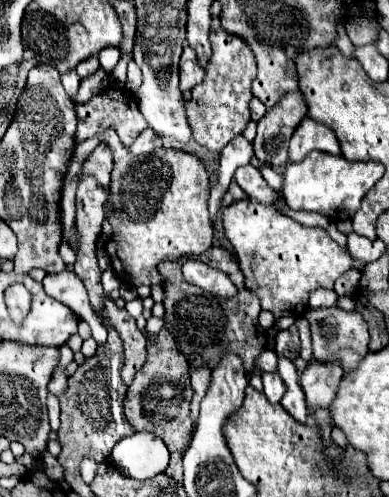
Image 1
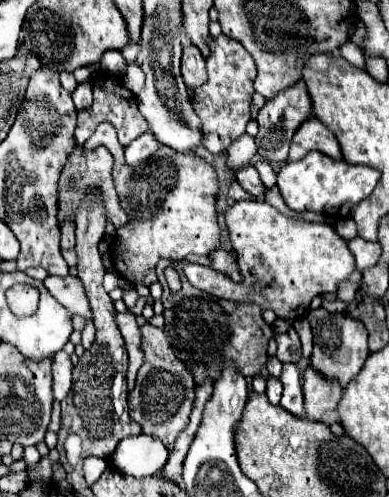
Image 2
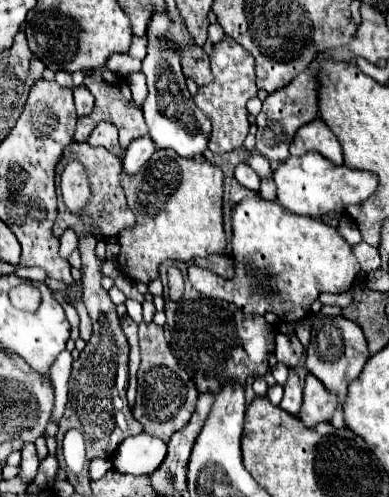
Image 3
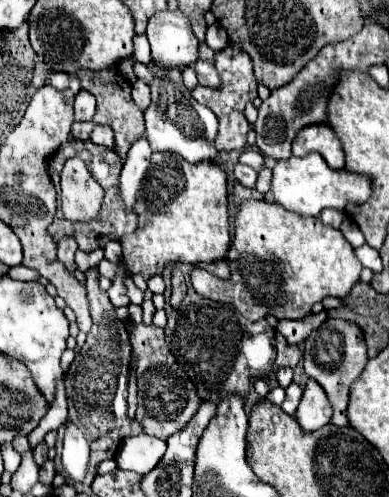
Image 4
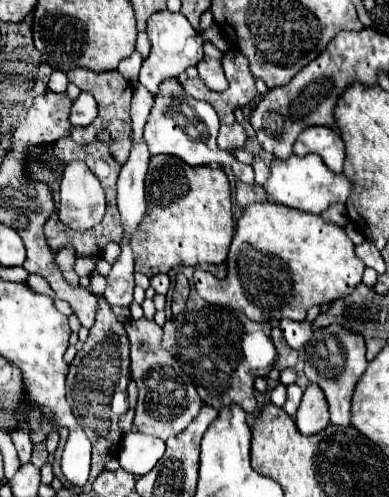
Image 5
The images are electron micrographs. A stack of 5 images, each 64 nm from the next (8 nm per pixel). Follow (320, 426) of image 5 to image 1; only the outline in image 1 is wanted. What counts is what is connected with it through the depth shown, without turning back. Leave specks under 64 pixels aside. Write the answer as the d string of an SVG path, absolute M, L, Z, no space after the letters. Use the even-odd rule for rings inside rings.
M312 360L306 366L306 370L300 374L300 384L306 394L306 404L310 414L320 408L324 410L330 408L330 404L336 398L340 380L342 372L340 368L336 368L336 364L332 364L332 368L322 368L322 364L316 364L316 360Z

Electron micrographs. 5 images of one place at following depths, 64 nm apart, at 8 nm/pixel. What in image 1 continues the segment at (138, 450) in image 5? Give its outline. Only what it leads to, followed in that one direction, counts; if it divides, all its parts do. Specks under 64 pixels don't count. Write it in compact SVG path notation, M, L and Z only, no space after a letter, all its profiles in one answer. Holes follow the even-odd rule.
M148 432L122 438L112 450L112 464L134 480L148 480L166 470L170 452L166 444Z

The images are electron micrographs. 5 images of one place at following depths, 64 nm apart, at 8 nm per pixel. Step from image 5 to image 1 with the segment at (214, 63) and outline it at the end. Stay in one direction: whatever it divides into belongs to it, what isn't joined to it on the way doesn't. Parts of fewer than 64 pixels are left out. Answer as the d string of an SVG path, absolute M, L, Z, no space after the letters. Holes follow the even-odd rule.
M186 46L180 58L180 88L192 90L196 84L200 84L204 80L204 68L200 68L196 52Z

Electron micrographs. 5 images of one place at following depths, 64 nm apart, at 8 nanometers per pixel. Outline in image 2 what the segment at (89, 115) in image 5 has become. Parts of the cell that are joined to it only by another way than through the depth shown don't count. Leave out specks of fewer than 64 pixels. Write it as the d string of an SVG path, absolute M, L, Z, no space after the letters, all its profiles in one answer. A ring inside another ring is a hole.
M90 82L78 84L76 90L72 92L72 98L74 98L76 110L88 110L92 106L92 84Z

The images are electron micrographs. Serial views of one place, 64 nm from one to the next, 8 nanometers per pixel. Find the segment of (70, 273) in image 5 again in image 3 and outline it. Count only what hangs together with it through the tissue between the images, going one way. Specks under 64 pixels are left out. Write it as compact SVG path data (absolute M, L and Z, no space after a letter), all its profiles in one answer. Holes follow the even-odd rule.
M66 230L62 236L60 236L60 256L64 260L70 258L70 254L78 248L78 236L74 234L74 230Z

